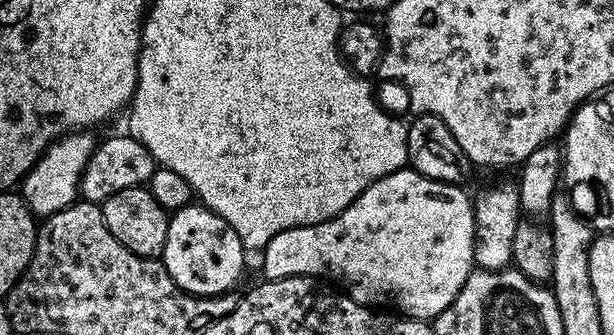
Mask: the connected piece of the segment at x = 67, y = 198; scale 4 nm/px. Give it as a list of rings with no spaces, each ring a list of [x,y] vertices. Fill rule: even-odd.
[[[86,130],[68,132],[49,144],[42,157],[20,181],[20,195],[35,217],[45,218],[64,210],[79,199],[82,175],[96,147],[91,133]]]

